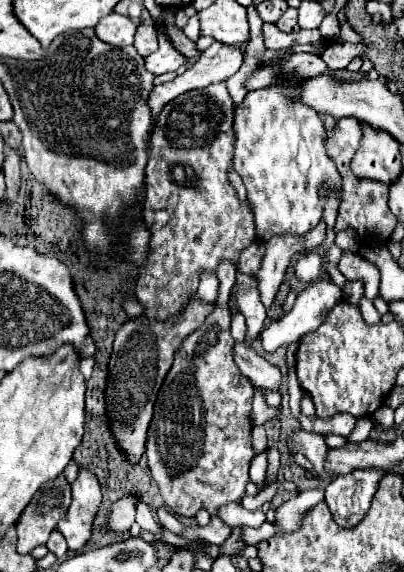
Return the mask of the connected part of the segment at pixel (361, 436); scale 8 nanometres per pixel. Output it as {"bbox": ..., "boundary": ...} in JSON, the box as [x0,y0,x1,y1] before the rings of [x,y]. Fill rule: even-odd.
{"bbox":[348,416,372,442],"boundary":[[[368,416],[360,418],[360,420],[356,422],[356,428],[352,430],[352,434],[348,436],[348,442],[362,442],[362,440],[368,440],[370,430],[372,430],[372,420],[370,420]]]}

